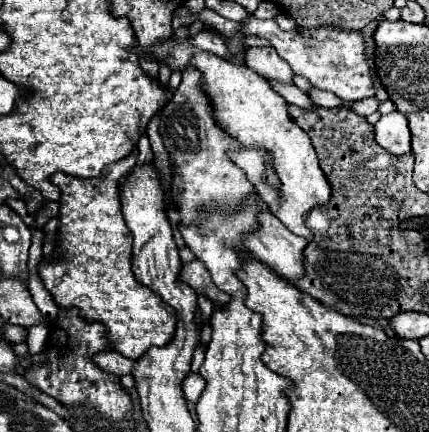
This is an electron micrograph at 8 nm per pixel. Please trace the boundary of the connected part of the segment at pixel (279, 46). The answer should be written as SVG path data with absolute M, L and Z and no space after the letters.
M249 16L247 20L241 22L239 36L235 38L225 38L229 54L235 56L239 54L245 44L245 36L261 36L267 38L277 54L289 62L291 70L303 78L307 78L315 88L329 90L337 94L341 100L361 100L367 96L373 96L373 84L371 84L371 68L367 64L367 58L363 54L363 36L359 32L347 32L335 26L323 26L323 28L309 28L301 30L295 28L291 32L283 32L275 20L259 20L255 16Z

